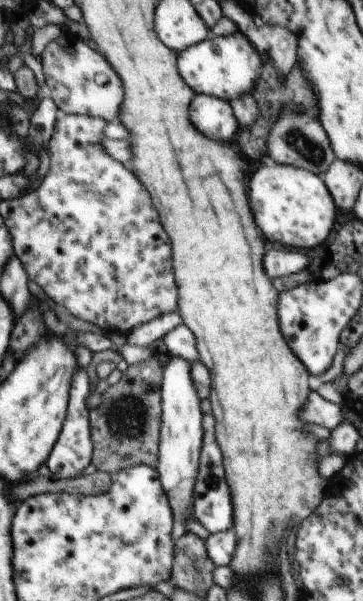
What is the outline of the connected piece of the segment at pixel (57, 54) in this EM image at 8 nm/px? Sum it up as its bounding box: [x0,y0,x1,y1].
[42,37,124,123]

